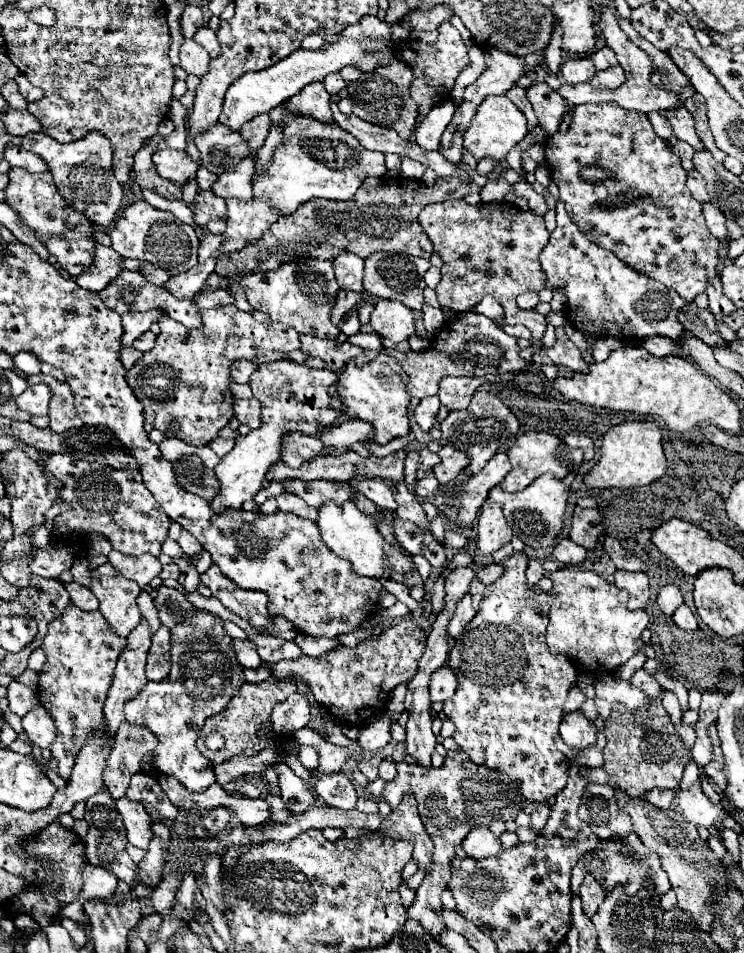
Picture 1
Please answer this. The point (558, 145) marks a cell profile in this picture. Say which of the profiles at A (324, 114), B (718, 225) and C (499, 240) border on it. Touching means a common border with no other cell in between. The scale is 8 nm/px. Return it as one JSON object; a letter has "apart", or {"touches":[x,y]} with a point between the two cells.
{"A":"apart","B":{"touches":[707,225]},"C":"apart"}

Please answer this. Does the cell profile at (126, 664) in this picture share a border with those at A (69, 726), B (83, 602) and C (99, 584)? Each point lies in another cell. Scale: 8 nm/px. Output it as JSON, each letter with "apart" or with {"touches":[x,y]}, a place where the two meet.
{"A":{"touches":[109,687]},"B":"apart","C":{"touches":[135,627]}}

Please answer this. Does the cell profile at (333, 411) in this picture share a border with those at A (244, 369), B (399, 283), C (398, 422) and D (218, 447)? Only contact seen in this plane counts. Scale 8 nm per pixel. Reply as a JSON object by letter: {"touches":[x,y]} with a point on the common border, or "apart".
{"A":{"touches":[251,375]},"B":"apart","C":{"touches":[341,406]},"D":{"touches":[230,450]}}

